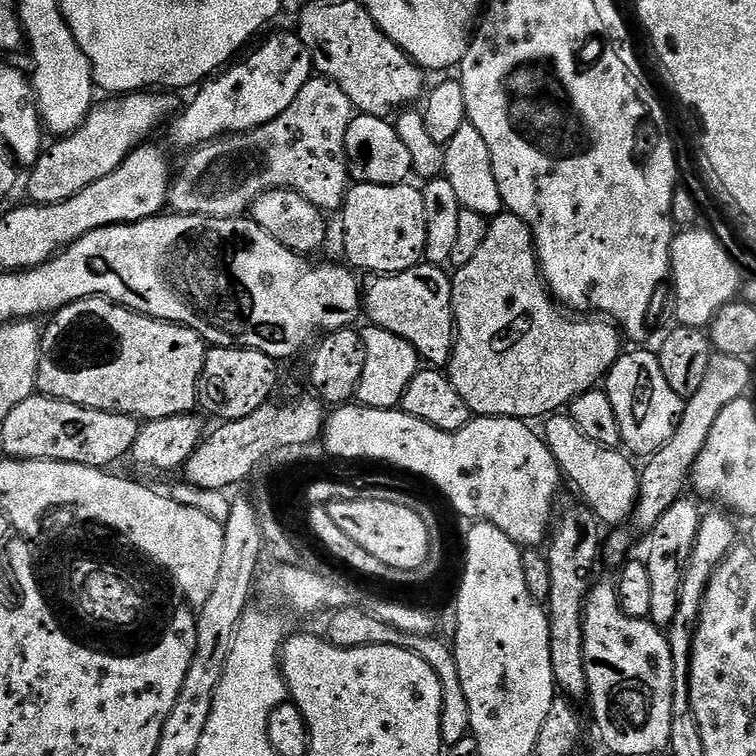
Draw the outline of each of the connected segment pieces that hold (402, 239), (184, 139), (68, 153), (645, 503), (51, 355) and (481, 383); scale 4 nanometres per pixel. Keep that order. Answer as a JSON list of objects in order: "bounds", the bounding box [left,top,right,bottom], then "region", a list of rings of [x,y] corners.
[{"bounds":[342,182,426,274],"region":[[[412,182],[394,186],[353,183],[349,187],[342,205],[344,212],[344,252],[348,255],[347,263],[353,269],[365,268],[368,274],[391,274],[410,270],[415,264],[424,260],[426,246],[426,206],[424,194]]]},{"bounds":[171,31,314,150],"region":[[[295,31],[274,33],[245,60],[239,60],[229,63],[219,74],[199,85],[197,96],[189,102],[188,109],[171,121],[172,140],[178,147],[183,150],[199,148],[219,136],[249,132],[266,122],[274,122],[274,118],[298,98],[298,90],[314,76],[310,50],[306,50]]]},{"bounds":[27,90,177,204],"region":[[[145,90],[109,99],[112,100],[109,104],[97,103],[78,130],[57,139],[53,148],[52,145],[45,147],[38,162],[31,165],[27,199],[33,204],[66,202],[66,198],[74,198],[78,190],[86,190],[90,182],[98,182],[98,178],[106,178],[106,174],[118,170],[124,159],[177,111],[172,96],[175,95],[164,90]]]},{"bounds":[630,354,752,534],"region":[[[713,354],[710,366],[706,366],[706,375],[702,377],[702,386],[693,396],[687,397],[684,413],[678,426],[671,436],[670,442],[662,446],[657,452],[647,457],[645,468],[639,469],[640,489],[636,495],[636,505],[630,517],[631,527],[636,527],[641,534],[652,531],[654,522],[680,500],[690,484],[692,464],[702,452],[706,438],[710,438],[710,430],[714,430],[714,422],[718,422],[718,414],[730,406],[730,402],[741,399],[752,380],[752,372],[748,369],[749,361],[738,356],[721,356]]]},{"bounds":[36,296,206,422],"region":[[[98,296],[75,300],[61,308],[48,322],[48,328],[46,324],[40,337],[36,379],[36,387],[43,395],[94,410],[134,416],[141,422],[187,416],[197,407],[206,341],[194,330],[143,316],[141,312],[133,312]]]},{"bounds":[446,210,622,422],"region":[[[507,210],[488,220],[486,236],[482,239],[482,244],[478,246],[478,252],[474,254],[474,258],[461,268],[455,269],[452,276],[452,317],[456,323],[456,342],[452,346],[452,356],[446,365],[446,375],[454,386],[454,390],[462,394],[462,402],[466,402],[466,406],[476,416],[505,416],[528,422],[533,419],[531,416],[547,418],[559,413],[563,409],[560,408],[563,404],[564,407],[571,405],[572,400],[578,398],[583,392],[593,391],[599,385],[596,383],[599,380],[601,383],[607,377],[608,371],[616,365],[617,358],[622,354],[622,347],[620,348],[622,333],[615,324],[604,318],[569,314],[557,303],[552,293],[548,291],[543,276],[540,275],[540,261],[536,258],[536,243],[532,241],[532,232],[526,226],[526,222],[522,222],[522,218],[518,218],[513,212]]]}]

